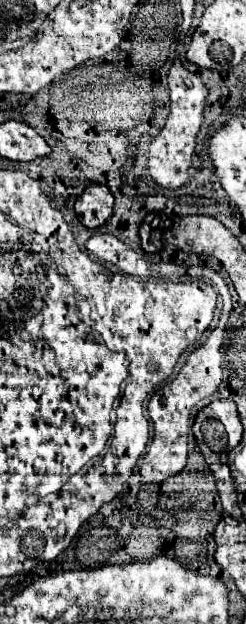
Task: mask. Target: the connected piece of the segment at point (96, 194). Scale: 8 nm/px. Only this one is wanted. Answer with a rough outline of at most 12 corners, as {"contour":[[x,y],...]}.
{"contour":[[91,184],[75,212],[85,228],[103,226],[113,214],[113,194]]}

